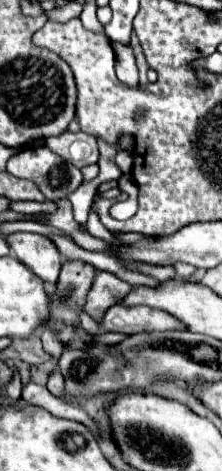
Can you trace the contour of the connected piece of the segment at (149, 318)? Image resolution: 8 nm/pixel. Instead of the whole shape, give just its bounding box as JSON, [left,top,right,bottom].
[100,306,184,334]

